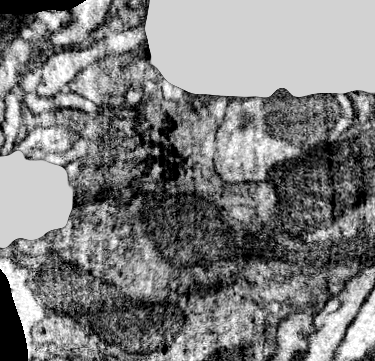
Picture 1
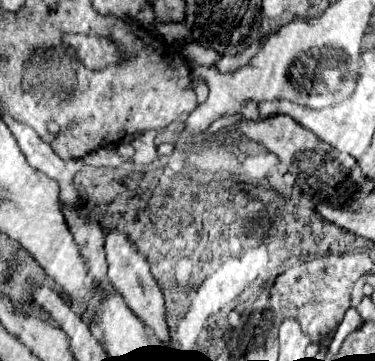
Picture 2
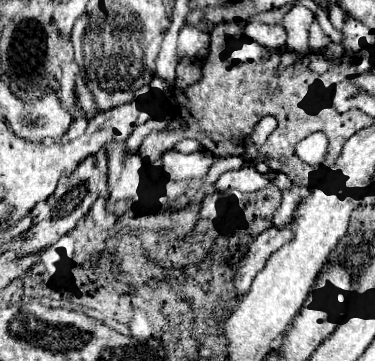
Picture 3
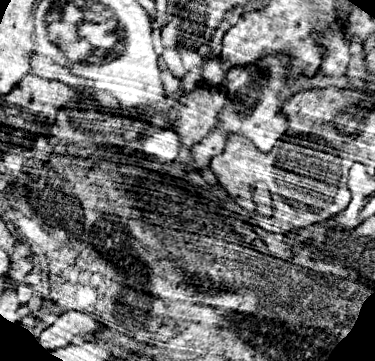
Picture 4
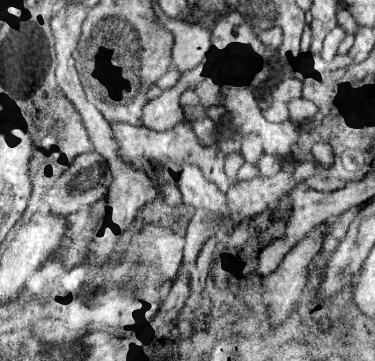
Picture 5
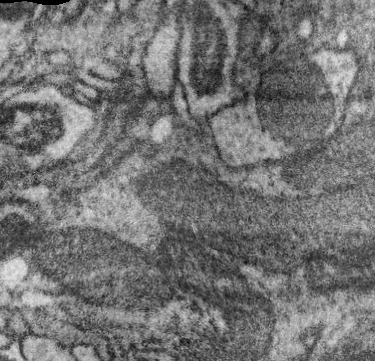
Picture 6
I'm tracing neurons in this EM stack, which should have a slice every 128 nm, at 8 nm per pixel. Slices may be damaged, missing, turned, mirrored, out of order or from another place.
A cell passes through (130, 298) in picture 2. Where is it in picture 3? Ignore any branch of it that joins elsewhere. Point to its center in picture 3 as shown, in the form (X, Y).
(260, 251)

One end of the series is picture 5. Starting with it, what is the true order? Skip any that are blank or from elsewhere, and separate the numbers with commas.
5, 3, 2, 4, 6, 1

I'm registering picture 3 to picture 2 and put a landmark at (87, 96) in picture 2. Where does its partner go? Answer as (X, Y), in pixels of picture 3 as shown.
(257, 123)

